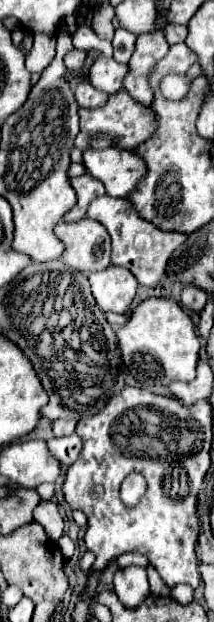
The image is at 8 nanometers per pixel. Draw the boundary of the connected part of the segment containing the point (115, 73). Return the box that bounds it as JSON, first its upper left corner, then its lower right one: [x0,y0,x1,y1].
[91,58,129,94]

